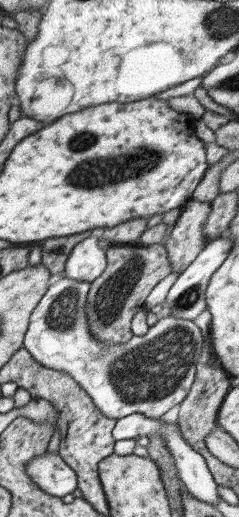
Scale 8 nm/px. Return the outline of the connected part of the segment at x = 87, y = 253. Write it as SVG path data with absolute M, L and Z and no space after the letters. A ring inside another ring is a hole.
M90 235L70 251L65 262L64 276L80 282L94 282L108 264L106 251L98 244L98 237Z

